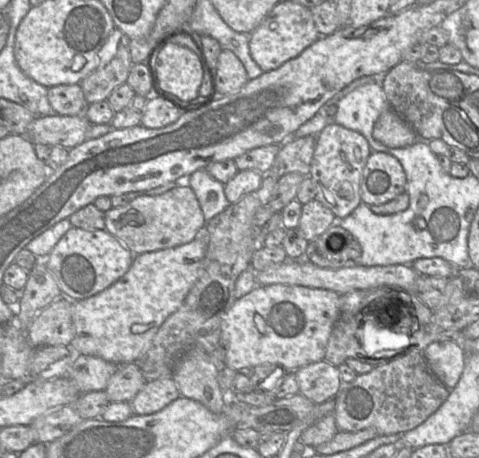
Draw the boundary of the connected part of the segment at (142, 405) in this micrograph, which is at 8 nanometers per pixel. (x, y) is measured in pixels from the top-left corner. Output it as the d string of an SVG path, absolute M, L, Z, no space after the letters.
M173 377L146 382L130 401L133 414L148 415L158 412L181 397Z

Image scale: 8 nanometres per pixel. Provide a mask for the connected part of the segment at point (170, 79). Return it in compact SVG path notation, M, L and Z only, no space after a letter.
M167 44L157 56L155 69L159 87L165 94L182 103L196 98L201 86L202 67L191 49Z

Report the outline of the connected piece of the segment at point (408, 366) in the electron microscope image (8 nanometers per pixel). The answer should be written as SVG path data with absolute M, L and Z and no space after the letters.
M411 349L396 354L387 363L375 366L366 374L358 374L354 381L343 384L336 394L336 407L334 411L335 422L338 431L358 432L368 428L374 428L379 436L410 431L435 413L446 401L450 394L444 384L431 371L423 351Z

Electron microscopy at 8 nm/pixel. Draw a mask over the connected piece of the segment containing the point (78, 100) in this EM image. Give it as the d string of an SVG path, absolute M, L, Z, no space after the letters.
M79 84L49 87L47 96L56 115L81 115L88 105Z

